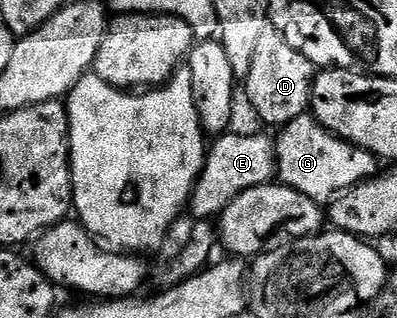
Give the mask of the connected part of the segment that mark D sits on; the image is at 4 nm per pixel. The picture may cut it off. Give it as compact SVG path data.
M267 27L256 42L256 52L252 59L252 67L244 79L246 97L254 108L254 113L266 125L281 127L292 123L301 113L310 109L310 93L314 89L316 66L288 39L273 27Z

